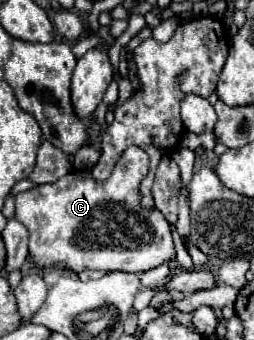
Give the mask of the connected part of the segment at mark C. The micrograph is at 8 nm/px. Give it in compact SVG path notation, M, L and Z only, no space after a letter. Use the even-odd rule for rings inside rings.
M128 147L118 159L112 175L100 183L94 181L88 171L72 171L58 179L56 183L36 185L30 191L16 195L16 219L30 233L30 255L28 259L38 267L62 267L74 273L84 269L104 269L104 271L126 271L142 273L154 269L170 259L174 259L172 233L168 221L158 209L144 209L140 205L138 185L148 173L148 155L140 147Z

